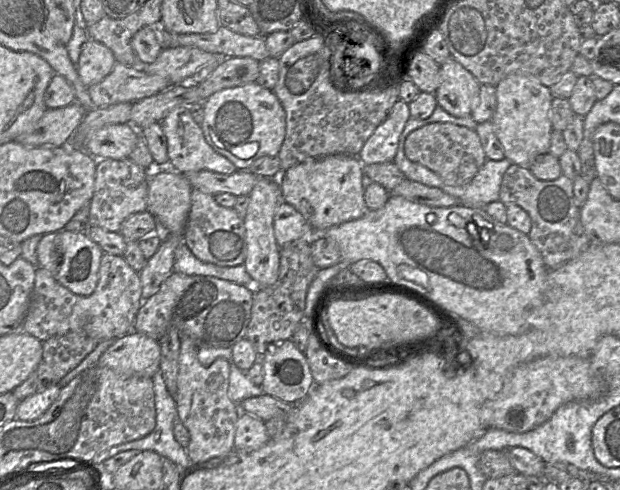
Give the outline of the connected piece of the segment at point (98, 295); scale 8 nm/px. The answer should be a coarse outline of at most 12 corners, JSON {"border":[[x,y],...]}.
{"border":[[103,254],[89,296],[36,268],[19,331],[98,342],[136,332],[140,275]]}

